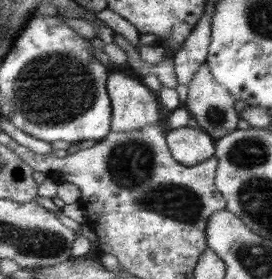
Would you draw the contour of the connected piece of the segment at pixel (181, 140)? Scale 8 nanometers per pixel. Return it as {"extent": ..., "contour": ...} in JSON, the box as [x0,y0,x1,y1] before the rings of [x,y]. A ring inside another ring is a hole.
{"extent":[167,128,216,167],"contour":[[[175,128],[167,134],[167,139],[176,162],[184,166],[194,167],[215,154],[216,140],[201,128]]]}

